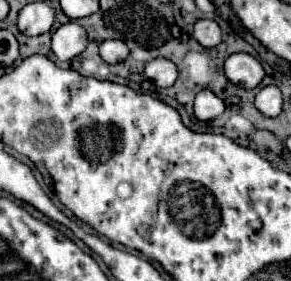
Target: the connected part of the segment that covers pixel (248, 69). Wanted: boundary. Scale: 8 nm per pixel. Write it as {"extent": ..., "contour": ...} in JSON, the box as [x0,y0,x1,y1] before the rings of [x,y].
{"extent":[224,52,266,88],"contour":[[[244,52],[228,56],[228,60],[224,62],[224,72],[226,78],[240,88],[256,88],[266,76],[262,64]]]}

